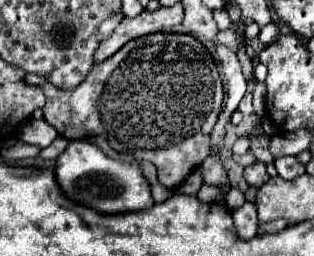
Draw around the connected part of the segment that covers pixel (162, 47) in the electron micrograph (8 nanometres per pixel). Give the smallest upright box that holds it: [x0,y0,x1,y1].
[25,33,223,189]

